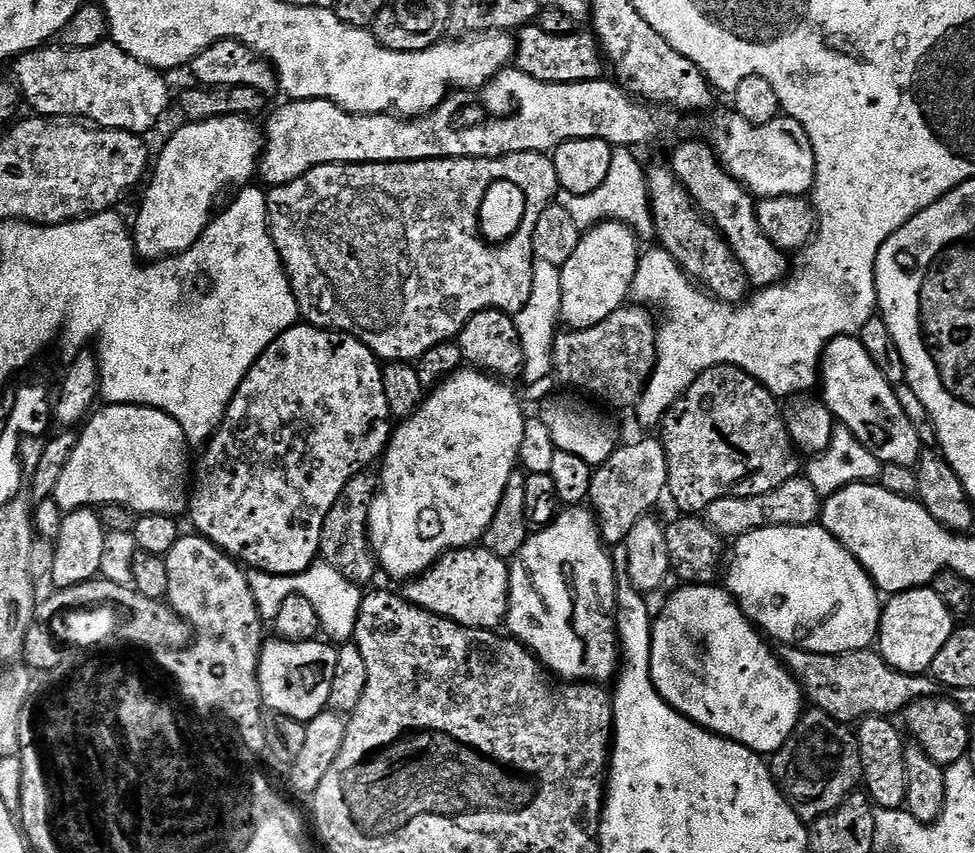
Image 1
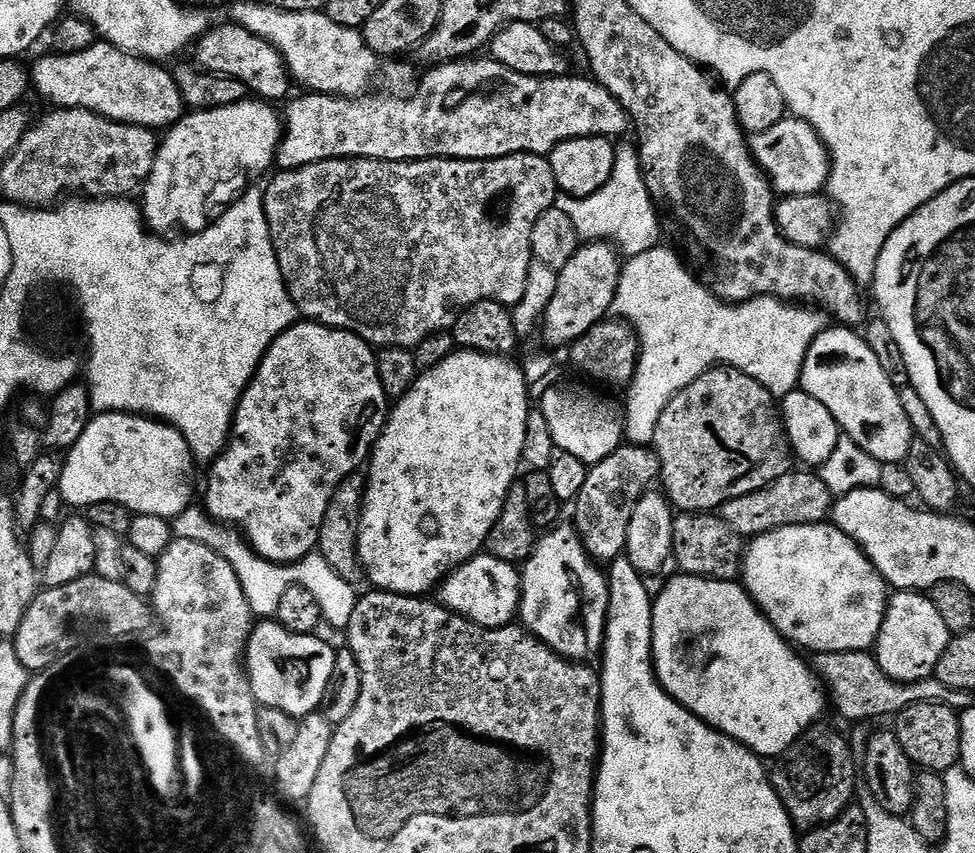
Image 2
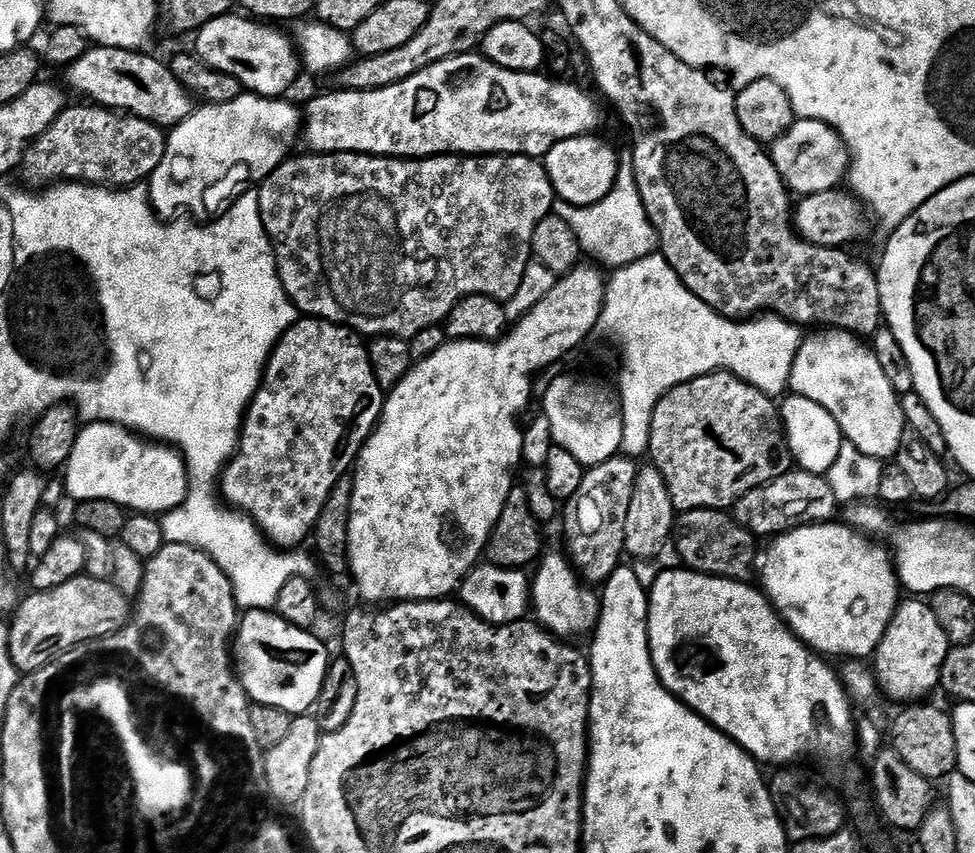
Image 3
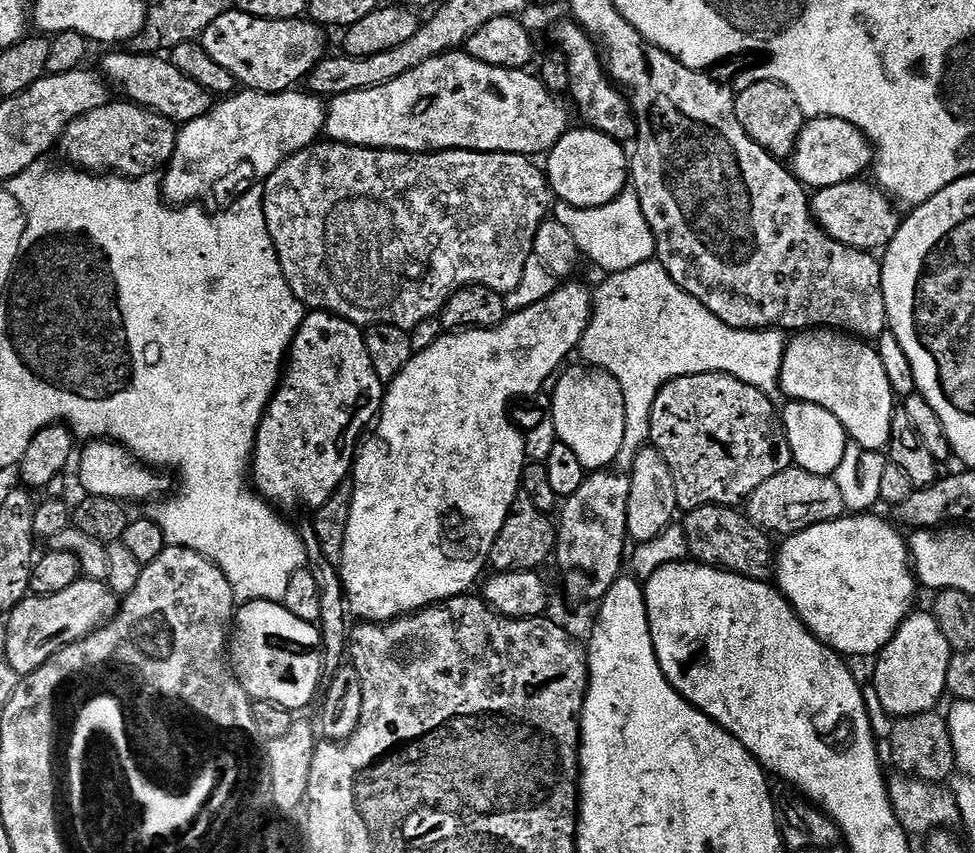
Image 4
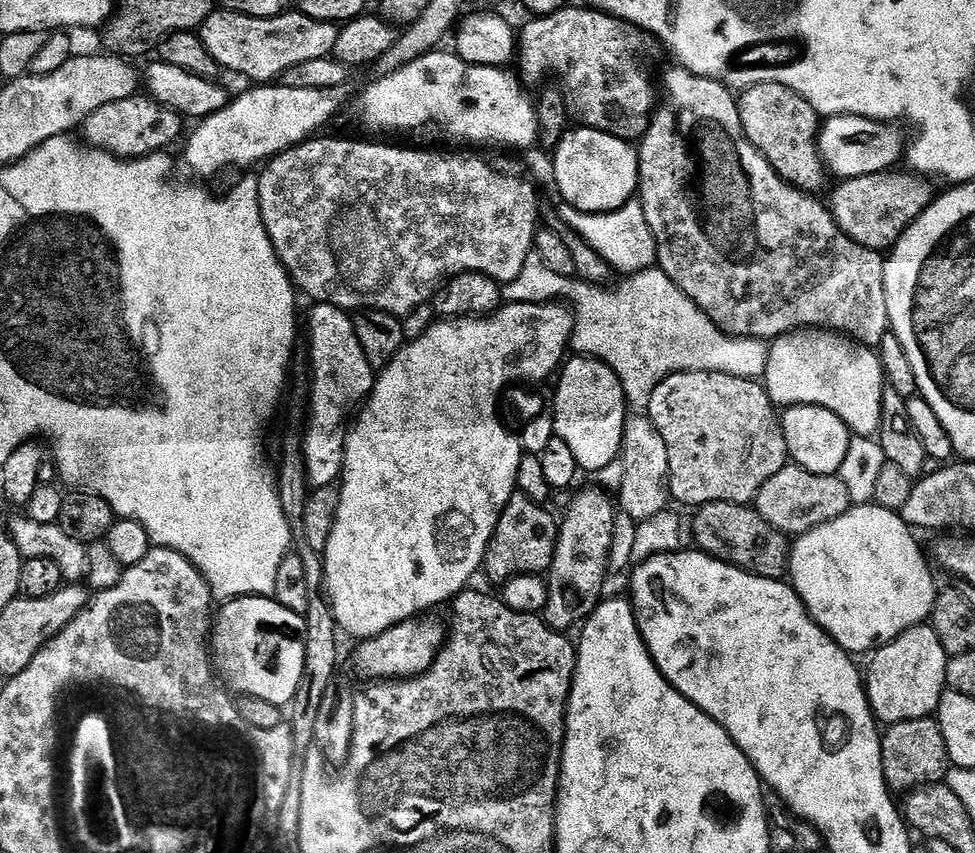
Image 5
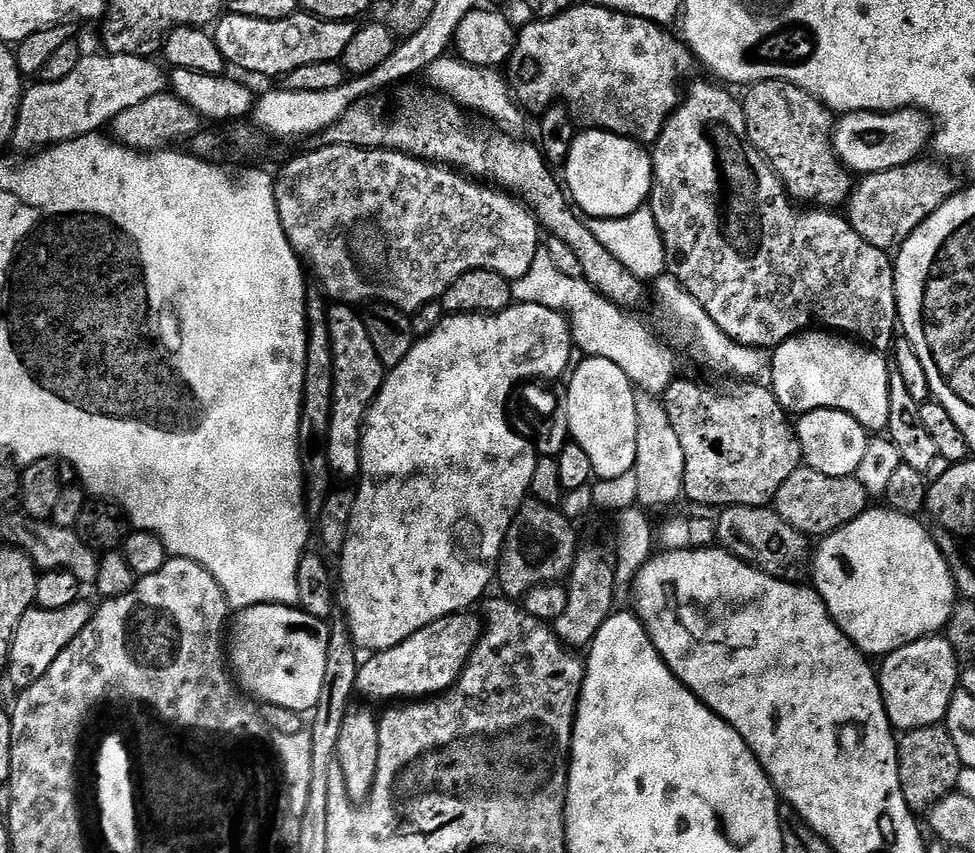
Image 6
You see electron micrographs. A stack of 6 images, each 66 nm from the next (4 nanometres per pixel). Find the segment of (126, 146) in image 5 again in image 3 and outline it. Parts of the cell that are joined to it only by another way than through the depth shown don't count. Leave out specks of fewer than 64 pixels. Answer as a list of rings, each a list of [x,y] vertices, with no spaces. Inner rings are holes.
[[[69,106],[24,153],[23,183],[51,186],[57,182],[83,182],[117,190],[140,186],[158,170],[166,143],[165,129],[159,124],[113,112],[110,108]]]

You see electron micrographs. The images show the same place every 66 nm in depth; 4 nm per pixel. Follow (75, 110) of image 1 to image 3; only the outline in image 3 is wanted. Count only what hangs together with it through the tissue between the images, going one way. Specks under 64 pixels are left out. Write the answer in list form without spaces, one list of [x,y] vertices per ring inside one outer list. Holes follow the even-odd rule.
[[[89,47],[87,54],[78,58],[66,69],[67,87],[80,96],[89,96],[93,105],[110,108],[113,112],[127,112],[159,124],[171,130],[185,120],[194,110],[194,97],[174,78],[171,67],[152,56],[147,51],[131,52],[121,48]]]

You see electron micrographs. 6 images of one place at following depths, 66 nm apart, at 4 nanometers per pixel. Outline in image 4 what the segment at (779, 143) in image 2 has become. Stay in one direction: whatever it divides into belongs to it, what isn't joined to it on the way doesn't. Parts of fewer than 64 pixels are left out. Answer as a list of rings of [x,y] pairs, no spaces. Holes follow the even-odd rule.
[[[818,116],[809,119],[790,157],[790,168],[805,189],[815,190],[826,186],[838,186],[847,180],[865,175],[864,171],[874,164],[872,141],[858,126],[833,116]]]

